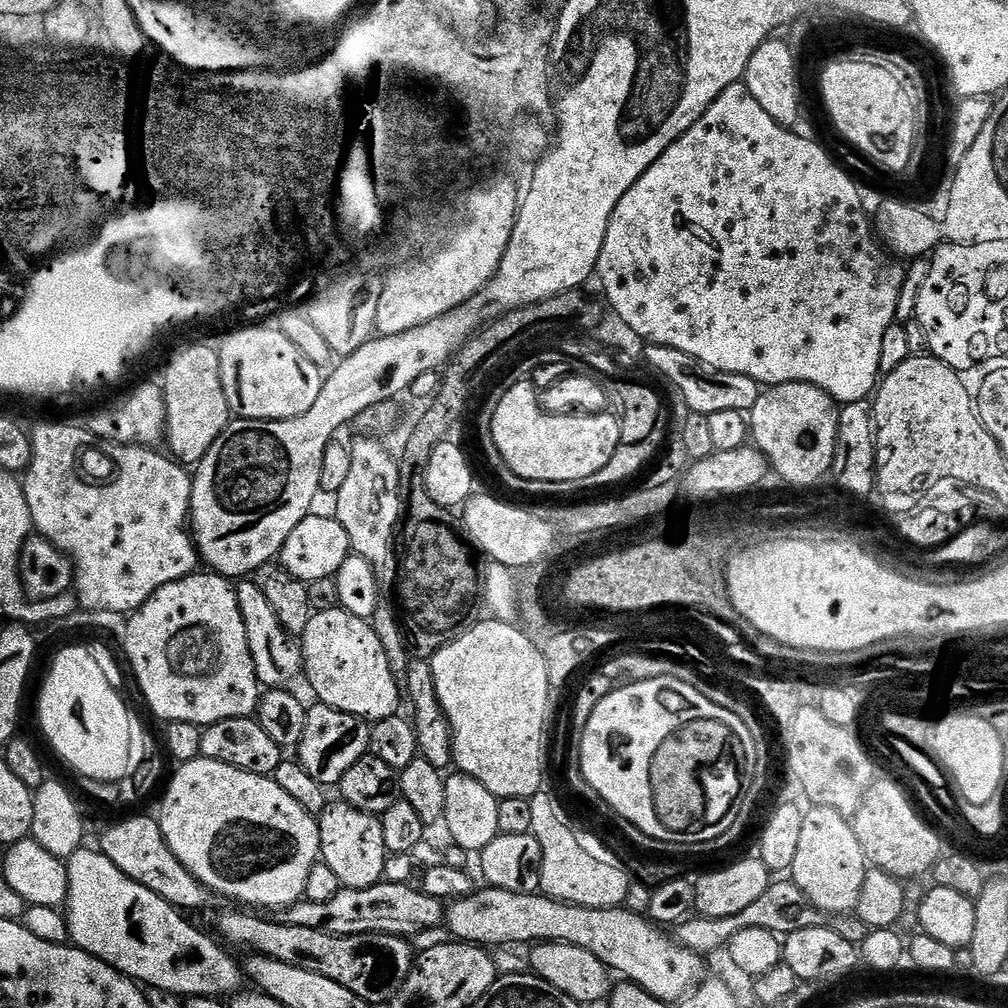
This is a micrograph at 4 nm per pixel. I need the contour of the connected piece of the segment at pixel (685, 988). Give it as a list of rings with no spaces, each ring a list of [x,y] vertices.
[[[491,886],[474,890],[446,908],[446,928],[457,941],[477,946],[541,942],[582,946],[613,973],[646,990],[655,1000],[679,1002],[701,983],[705,961],[696,952],[677,946],[663,936],[643,915],[619,908],[573,908],[543,894],[510,894]]]

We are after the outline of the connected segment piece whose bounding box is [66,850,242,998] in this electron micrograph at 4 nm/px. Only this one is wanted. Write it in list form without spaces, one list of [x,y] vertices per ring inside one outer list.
[[[78,851],[67,857],[66,867],[66,921],[75,947],[97,956],[130,980],[181,998],[228,998],[241,991],[241,967],[239,970],[223,952],[225,949],[187,924],[177,909],[146,890],[146,886],[124,876],[103,852]]]

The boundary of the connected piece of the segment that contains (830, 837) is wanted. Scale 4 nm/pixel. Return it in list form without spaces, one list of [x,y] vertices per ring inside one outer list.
[[[813,807],[800,821],[798,850],[790,869],[791,883],[811,907],[821,914],[848,914],[855,909],[862,890],[866,863],[851,823],[834,809]]]

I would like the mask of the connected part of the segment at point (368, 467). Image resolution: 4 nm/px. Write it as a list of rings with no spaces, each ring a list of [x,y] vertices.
[[[360,438],[355,441],[356,445],[351,445],[350,451],[352,453],[352,461],[350,462],[350,472],[346,474],[346,482],[342,482],[342,486],[334,493],[334,500],[336,500],[336,512],[334,511],[334,518],[340,525],[342,526],[342,530],[346,530],[346,534],[350,540],[350,546],[352,547],[352,552],[355,555],[361,556],[363,560],[365,560],[369,567],[372,568],[373,574],[376,576],[377,585],[384,586],[384,584],[388,584],[388,586],[395,585],[396,582],[396,570],[398,567],[397,561],[394,559],[394,552],[392,556],[392,539],[397,539],[398,536],[398,525],[402,520],[402,500],[400,504],[400,493],[402,493],[402,487],[400,484],[399,478],[399,470],[397,468],[397,461],[394,459],[394,456],[387,452],[386,449],[383,448],[381,441],[376,438]]]

